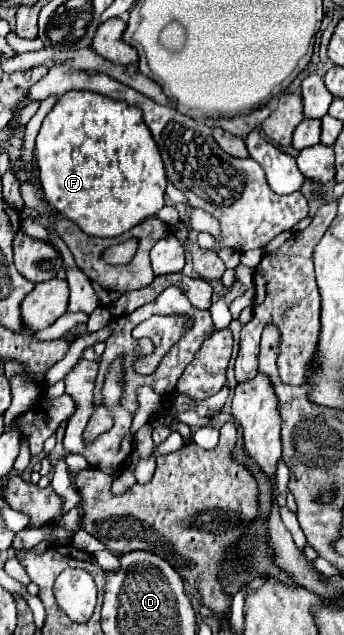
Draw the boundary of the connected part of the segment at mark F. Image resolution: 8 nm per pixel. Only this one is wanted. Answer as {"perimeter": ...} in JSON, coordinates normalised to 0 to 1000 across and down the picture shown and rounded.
{"perimeter":[[[203,142],[163,157],[105,217],[105,258],[140,321],[262,372],[349,372],[477,324],[477,258],[459,230],[413,189],[413,176],[366,161],[279,145]]]}

